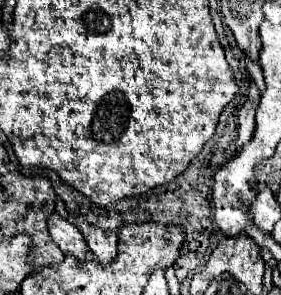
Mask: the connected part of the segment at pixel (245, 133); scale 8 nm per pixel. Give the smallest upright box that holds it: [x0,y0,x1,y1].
[237,81,259,147]

